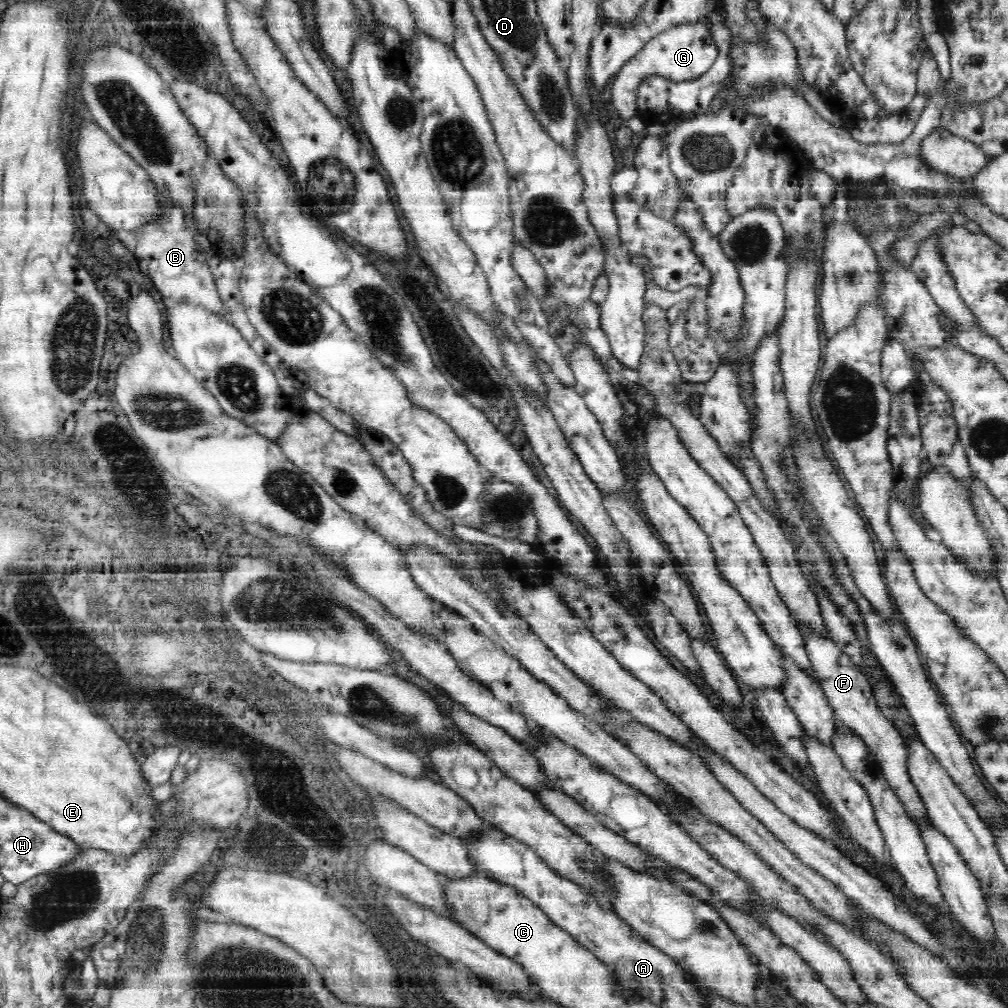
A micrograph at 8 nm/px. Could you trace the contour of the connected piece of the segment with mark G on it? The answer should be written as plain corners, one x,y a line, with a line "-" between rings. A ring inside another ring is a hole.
699,20
696,24
672,26
652,38
640,52
623,63
620,73
615,76
612,86
612,101
618,115
624,119
637,114
638,86
650,76
662,76
673,82
696,80
706,74
718,56
718,47
709,31
709,20

